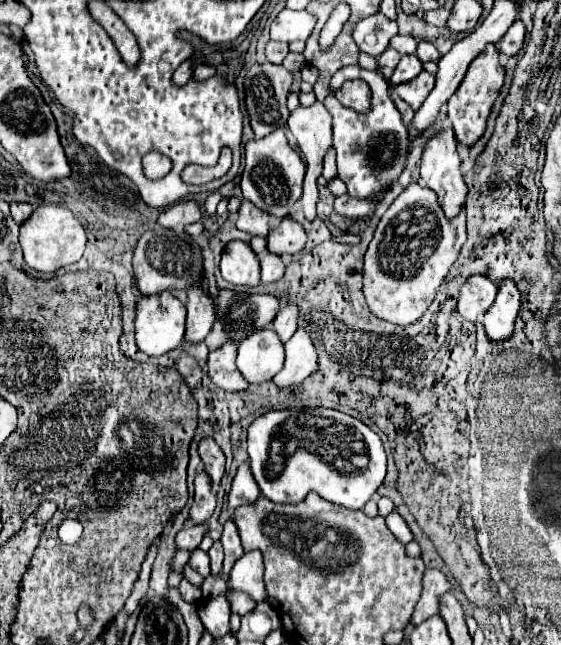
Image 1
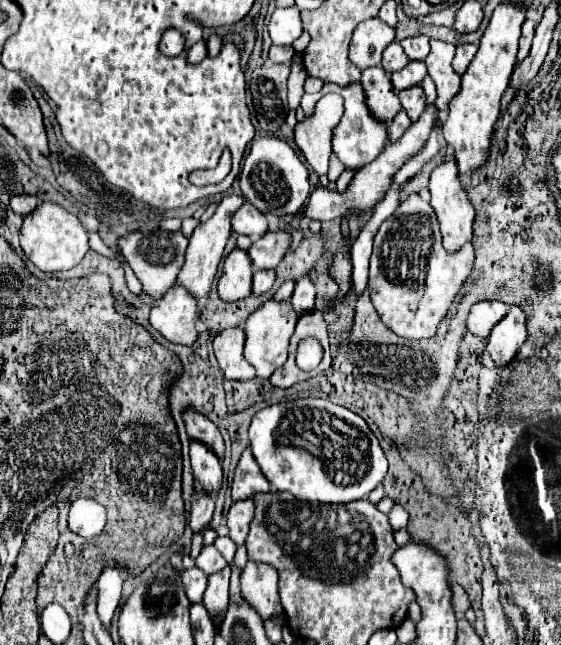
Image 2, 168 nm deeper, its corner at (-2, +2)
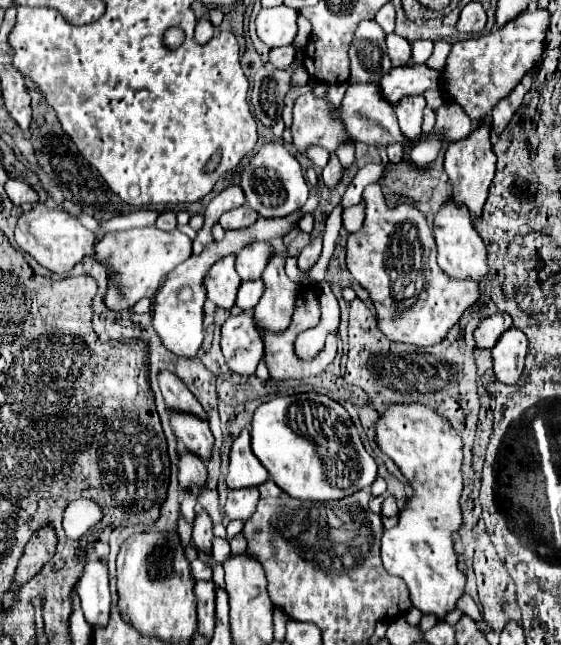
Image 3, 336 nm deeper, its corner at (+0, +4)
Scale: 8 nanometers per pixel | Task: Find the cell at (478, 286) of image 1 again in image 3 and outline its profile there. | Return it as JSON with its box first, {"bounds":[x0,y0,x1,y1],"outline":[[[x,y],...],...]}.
{"bounds":[475,313,511,349],"outline":[[[497,313],[493,317],[483,319],[483,323],[475,331],[475,341],[479,349],[493,349],[493,345],[499,341],[499,337],[511,329],[511,317],[507,313]]]}

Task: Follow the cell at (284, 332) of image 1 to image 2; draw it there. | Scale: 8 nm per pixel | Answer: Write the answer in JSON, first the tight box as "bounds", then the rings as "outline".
{"bounds":[289,277,315,317],"outline":[[[309,277],[299,279],[289,301],[291,301],[291,305],[293,305],[293,309],[299,317],[309,313],[315,305],[315,285],[313,285],[313,281]]]}

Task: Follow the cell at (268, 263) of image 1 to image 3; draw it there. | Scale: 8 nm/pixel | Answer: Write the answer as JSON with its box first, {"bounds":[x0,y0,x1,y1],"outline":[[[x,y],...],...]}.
{"bounds":[235,279,263,311],"outline":[[[257,279],[257,281],[243,281],[241,287],[239,287],[235,305],[237,305],[241,311],[253,309],[253,307],[259,303],[259,299],[261,299],[261,291],[263,291],[261,279]]]}

